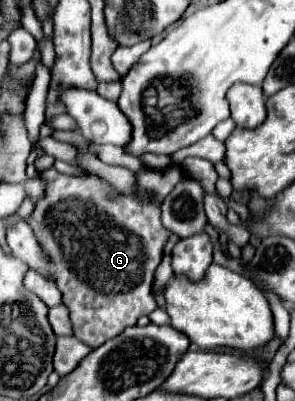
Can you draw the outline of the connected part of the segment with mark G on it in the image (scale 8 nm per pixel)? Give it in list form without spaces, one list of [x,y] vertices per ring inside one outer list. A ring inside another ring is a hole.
[[[169,165],[165,169],[143,167],[135,171],[135,193],[129,195],[117,191],[103,177],[87,169],[83,169],[83,175],[63,175],[55,169],[47,169],[41,173],[41,179],[47,183],[47,189],[43,199],[37,201],[35,211],[29,217],[29,225],[37,233],[37,241],[49,257],[55,283],[63,293],[63,303],[71,311],[75,337],[97,349],[105,341],[121,335],[123,329],[137,325],[141,315],[149,315],[157,309],[151,289],[155,269],[163,257],[163,247],[171,235],[171,231],[161,223],[159,203],[175,189],[175,185],[191,177],[177,165]],[[141,193],[147,193],[149,199],[141,199]]]

